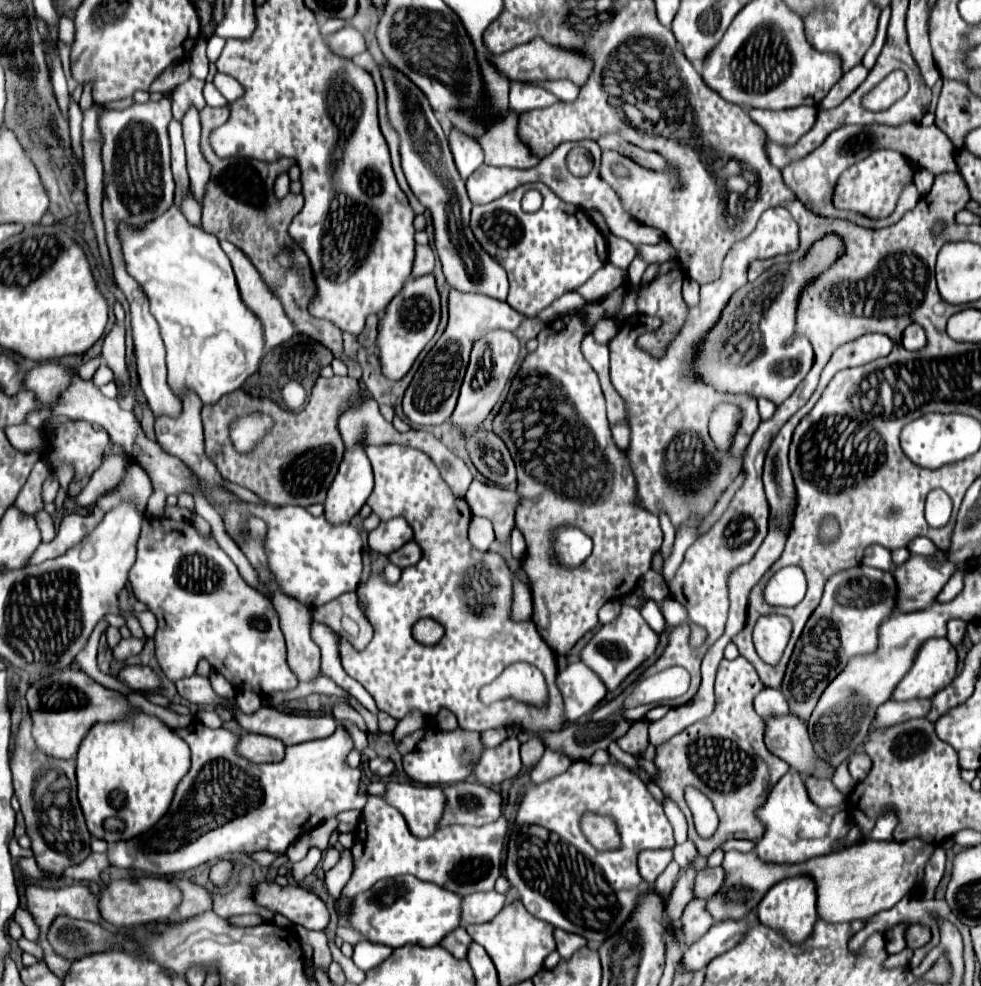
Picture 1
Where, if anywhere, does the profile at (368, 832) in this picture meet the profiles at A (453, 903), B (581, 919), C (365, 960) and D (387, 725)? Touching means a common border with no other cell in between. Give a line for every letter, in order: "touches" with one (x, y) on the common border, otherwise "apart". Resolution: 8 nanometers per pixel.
A: touches (416, 878)
B: touches (505, 850)
C: apart
D: apart

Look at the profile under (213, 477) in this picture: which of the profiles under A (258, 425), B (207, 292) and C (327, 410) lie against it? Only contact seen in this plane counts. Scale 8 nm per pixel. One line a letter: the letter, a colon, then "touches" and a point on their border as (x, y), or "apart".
A: apart
B: touches (195, 393)
C: touches (204, 445)

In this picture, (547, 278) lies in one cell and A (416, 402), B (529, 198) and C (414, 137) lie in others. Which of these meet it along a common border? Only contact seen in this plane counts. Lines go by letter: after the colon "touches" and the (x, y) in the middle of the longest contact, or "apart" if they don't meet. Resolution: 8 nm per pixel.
A: touches (516, 309)
B: touches (523, 196)
C: touches (488, 253)

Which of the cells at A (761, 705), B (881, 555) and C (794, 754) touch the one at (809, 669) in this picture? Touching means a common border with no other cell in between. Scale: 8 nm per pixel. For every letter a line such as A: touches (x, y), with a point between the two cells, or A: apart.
A: touches (785, 699)
B: touches (876, 567)
C: touches (798, 716)

